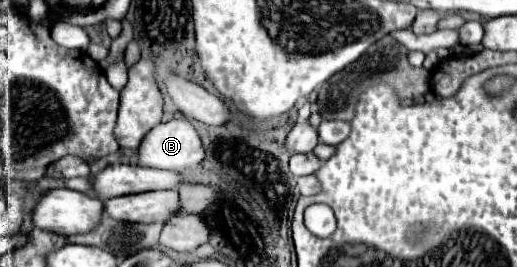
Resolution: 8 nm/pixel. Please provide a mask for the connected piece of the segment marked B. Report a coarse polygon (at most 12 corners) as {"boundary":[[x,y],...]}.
{"boundary":[[155,126],[139,146],[139,166],[183,172],[205,158],[195,126]]}

